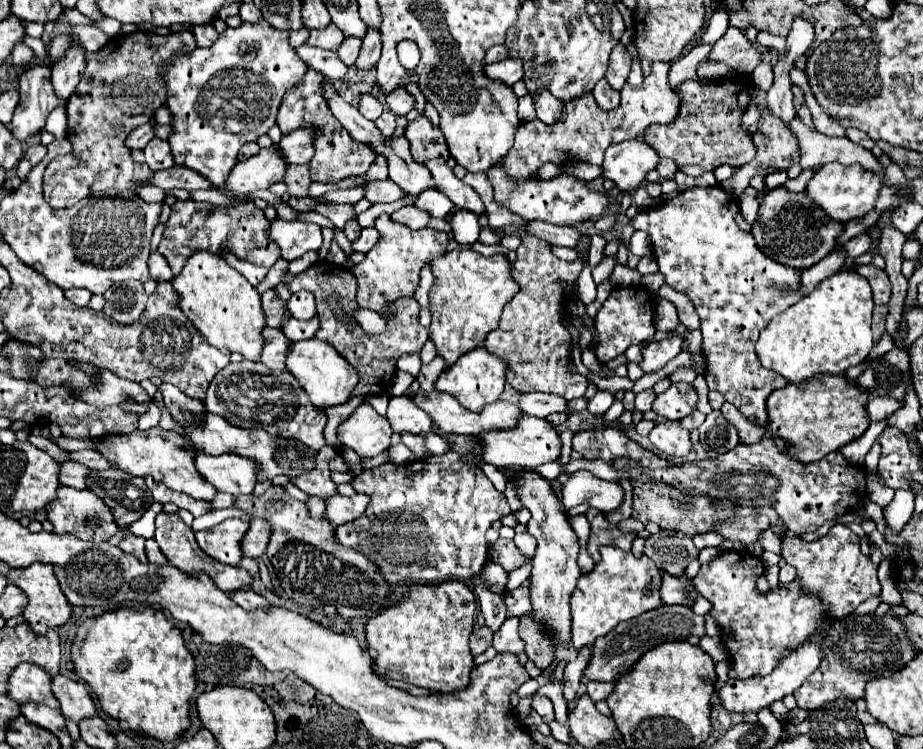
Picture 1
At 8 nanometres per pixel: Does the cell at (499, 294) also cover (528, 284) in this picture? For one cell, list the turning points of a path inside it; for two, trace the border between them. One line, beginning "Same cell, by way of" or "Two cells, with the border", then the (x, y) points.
Two cells, with the border (484, 346), (487, 335), (491, 331), (495, 331), (499, 326), (505, 305), (519, 292), (519, 285), (515, 283), (511, 275), (512, 263)

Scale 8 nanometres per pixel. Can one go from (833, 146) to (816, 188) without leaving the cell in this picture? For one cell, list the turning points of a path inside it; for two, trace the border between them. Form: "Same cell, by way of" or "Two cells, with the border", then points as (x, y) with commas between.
Two cells, with the border (816, 168), (830, 162), (839, 162), (848, 166), (858, 165), (863, 167), (864, 170), (875, 174), (876, 178), (880, 179), (881, 185)

